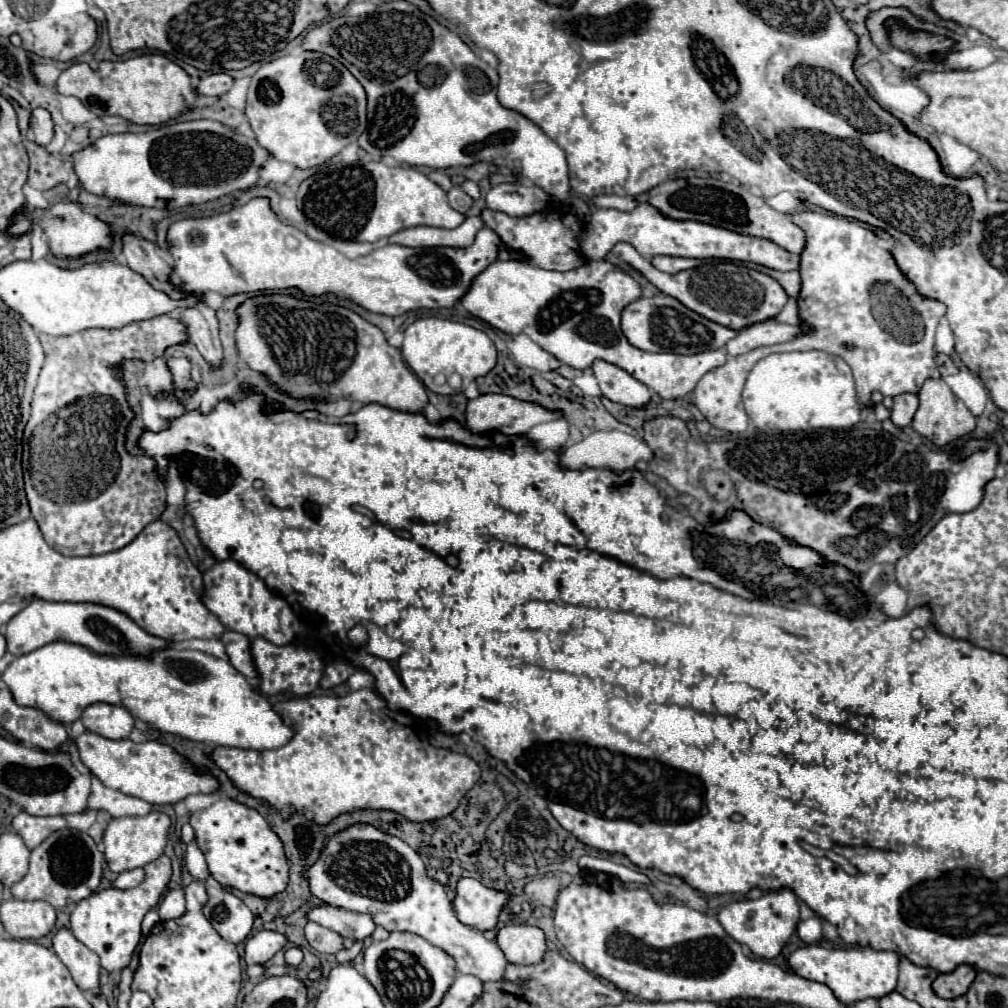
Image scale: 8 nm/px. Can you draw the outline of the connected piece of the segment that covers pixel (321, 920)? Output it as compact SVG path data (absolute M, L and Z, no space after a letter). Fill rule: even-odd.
M333 905L313 907L307 913L307 919L315 921L327 929L333 929L335 933L339 933L343 937L351 937L353 941L363 941L375 929L375 923L373 923L373 919L369 919L369 915L345 911L345 909L333 907Z

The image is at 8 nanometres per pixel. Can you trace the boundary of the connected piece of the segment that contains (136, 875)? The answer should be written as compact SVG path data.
M131 869L131 871L123 871L123 873L119 873L119 877L115 879L115 889L121 889L121 891L125 891L125 889L133 889L133 887L137 887L139 883L143 881L143 869Z

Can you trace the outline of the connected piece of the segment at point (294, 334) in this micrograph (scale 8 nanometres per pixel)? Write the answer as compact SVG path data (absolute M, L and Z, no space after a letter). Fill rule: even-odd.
M267 291L259 297L247 299L239 309L239 327L237 327L237 347L243 363L257 371L269 387L277 393L285 393L293 399L309 399L315 403L333 403L339 399L349 399L351 403L379 403L395 411L419 413L429 405L423 383L407 369L403 363L401 351L393 349L381 329L361 319L351 309L343 309L339 305L327 303L323 297L317 299L295 299L277 291ZM351 333L355 355L351 357Z

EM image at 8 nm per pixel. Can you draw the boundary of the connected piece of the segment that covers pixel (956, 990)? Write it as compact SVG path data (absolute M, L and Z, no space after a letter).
M959 965L955 971L947 975L939 975L933 981L933 991L943 999L957 999L967 993L969 985L975 981L975 967L971 965Z

